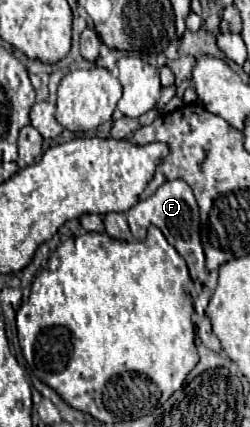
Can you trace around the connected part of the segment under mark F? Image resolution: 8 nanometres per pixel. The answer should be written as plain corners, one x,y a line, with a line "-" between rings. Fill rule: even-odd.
182,179
166,181
164,185
158,187
158,191
154,195
150,195
144,201
138,201
126,215
128,215
130,231
132,231
136,241
144,241
146,239
148,225
160,227
160,231
164,231
164,235
168,235
168,243
172,243
172,247
176,247
176,251
180,251
180,255
184,257
184,261
186,261
186,265
190,269
192,279
196,283
204,283
206,281
208,271
206,271
206,265
204,265
204,251
200,247
198,205
196,205
192,189

